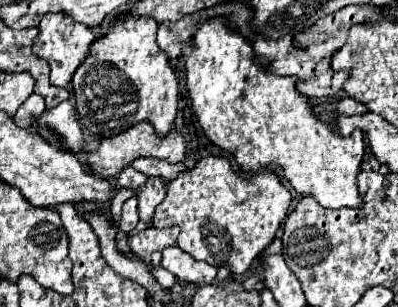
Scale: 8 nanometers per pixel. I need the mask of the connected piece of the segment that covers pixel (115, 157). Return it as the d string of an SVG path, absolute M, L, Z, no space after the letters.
M142 122L142 124L136 124L134 128L118 134L118 136L104 138L100 142L98 150L88 152L86 166L92 174L100 174L104 178L118 178L118 172L122 172L122 168L128 168L136 158L158 158L158 160L166 160L170 164L178 164L178 162L182 162L184 152L186 152L186 142L176 130L172 130L164 138L158 138L152 124Z

